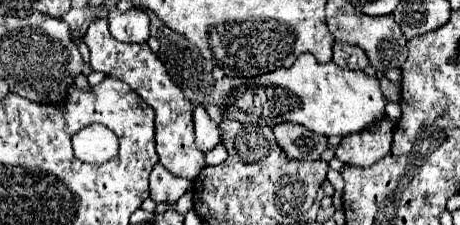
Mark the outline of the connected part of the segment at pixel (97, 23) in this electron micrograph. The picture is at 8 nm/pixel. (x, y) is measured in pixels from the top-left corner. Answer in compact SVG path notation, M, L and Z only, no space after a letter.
M96 18L88 24L84 34L84 42L90 48L90 68L104 72L106 76L114 76L124 80L146 104L156 110L156 152L160 156L160 164L172 172L174 176L194 180L204 164L204 154L194 144L194 128L192 128L192 104L182 96L182 90L170 80L164 70L164 64L158 56L148 48L146 42L142 44L124 44L118 42L110 30L106 18Z

